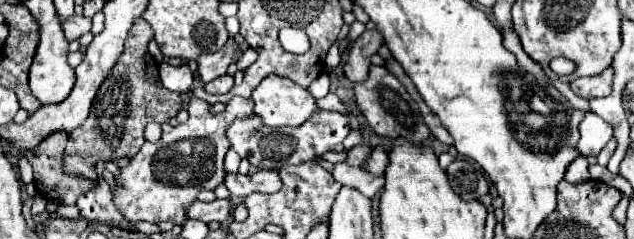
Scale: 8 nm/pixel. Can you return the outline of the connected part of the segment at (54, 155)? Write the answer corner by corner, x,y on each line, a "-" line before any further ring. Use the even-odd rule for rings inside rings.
51,132
47,138
43,138
43,142
25,152
25,158
29,158
33,170
35,170
35,184
37,190
49,198
51,202
61,202
61,204
75,204
77,198
85,192
91,192
99,180
89,180
89,178
81,178
79,174
67,174
63,170
63,158
65,158
65,146
67,146
69,134
67,132

